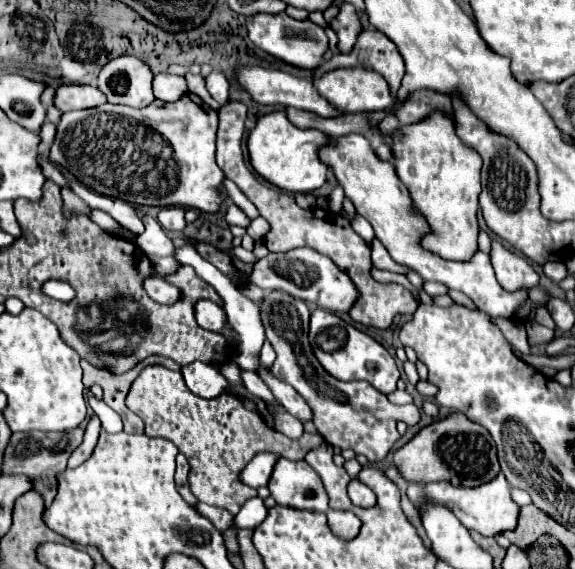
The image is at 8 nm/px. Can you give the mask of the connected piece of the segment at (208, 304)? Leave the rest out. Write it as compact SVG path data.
M200 299L196 305L194 305L194 315L196 315L196 323L202 327L202 329L208 329L212 333L220 333L222 337L228 337L228 345L232 347L238 347L240 345L240 337L238 333L234 333L230 329L230 323L226 319L226 313L222 311L220 305L216 305L214 301L208 301L208 299Z

